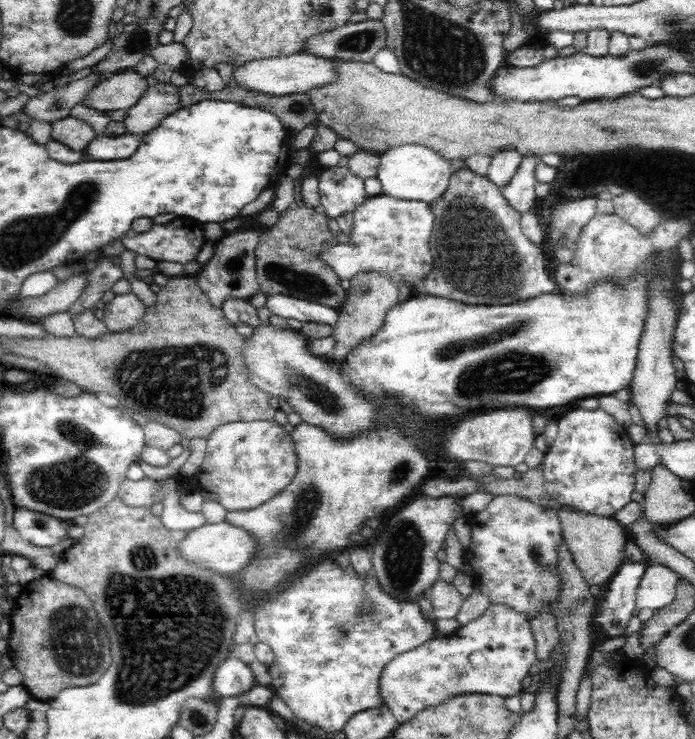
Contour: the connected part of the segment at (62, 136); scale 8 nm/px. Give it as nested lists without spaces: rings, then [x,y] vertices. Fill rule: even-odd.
[[[71,115],[53,121],[51,125],[51,139],[76,151],[84,152],[85,148],[89,146],[89,142],[99,136],[84,120],[76,119]]]

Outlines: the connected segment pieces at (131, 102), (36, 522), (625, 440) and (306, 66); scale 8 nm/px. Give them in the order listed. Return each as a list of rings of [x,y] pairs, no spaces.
[[[130,68],[98,83],[88,91],[82,102],[86,107],[103,114],[130,109],[136,106],[150,85],[147,77],[140,76],[134,68]]]
[[[17,508],[12,524],[25,541],[40,547],[58,544],[69,531],[64,521],[26,508]]]
[[[574,410],[562,420],[556,420],[558,425],[557,438],[549,446],[544,460],[544,489],[554,501],[560,505],[572,506],[585,513],[602,517],[615,516],[626,505],[632,502],[632,494],[636,491],[636,474],[639,470],[634,459],[634,446],[626,432],[627,427],[616,422],[616,419],[605,410]]]
[[[292,53],[274,58],[253,59],[244,66],[235,70],[234,76],[239,86],[248,90],[268,94],[270,96],[285,96],[290,94],[309,93],[316,87],[326,86],[337,78],[336,65],[333,63],[344,62],[340,58],[324,58],[310,53]]]

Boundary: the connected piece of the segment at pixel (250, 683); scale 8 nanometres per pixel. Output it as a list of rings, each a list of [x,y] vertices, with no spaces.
[[[228,656],[222,664],[216,666],[214,689],[218,698],[238,696],[254,687],[254,675],[248,664],[237,656]]]

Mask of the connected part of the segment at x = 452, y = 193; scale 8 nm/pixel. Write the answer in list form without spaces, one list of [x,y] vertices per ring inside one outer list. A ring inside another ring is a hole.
[[[466,168],[451,176],[448,188],[436,200],[429,202],[435,216],[429,239],[433,267],[421,282],[421,290],[433,297],[449,298],[465,305],[508,305],[516,300],[536,298],[557,291],[544,265],[543,246],[534,245],[521,229],[520,213],[504,200],[497,186],[485,175],[474,174]]]

